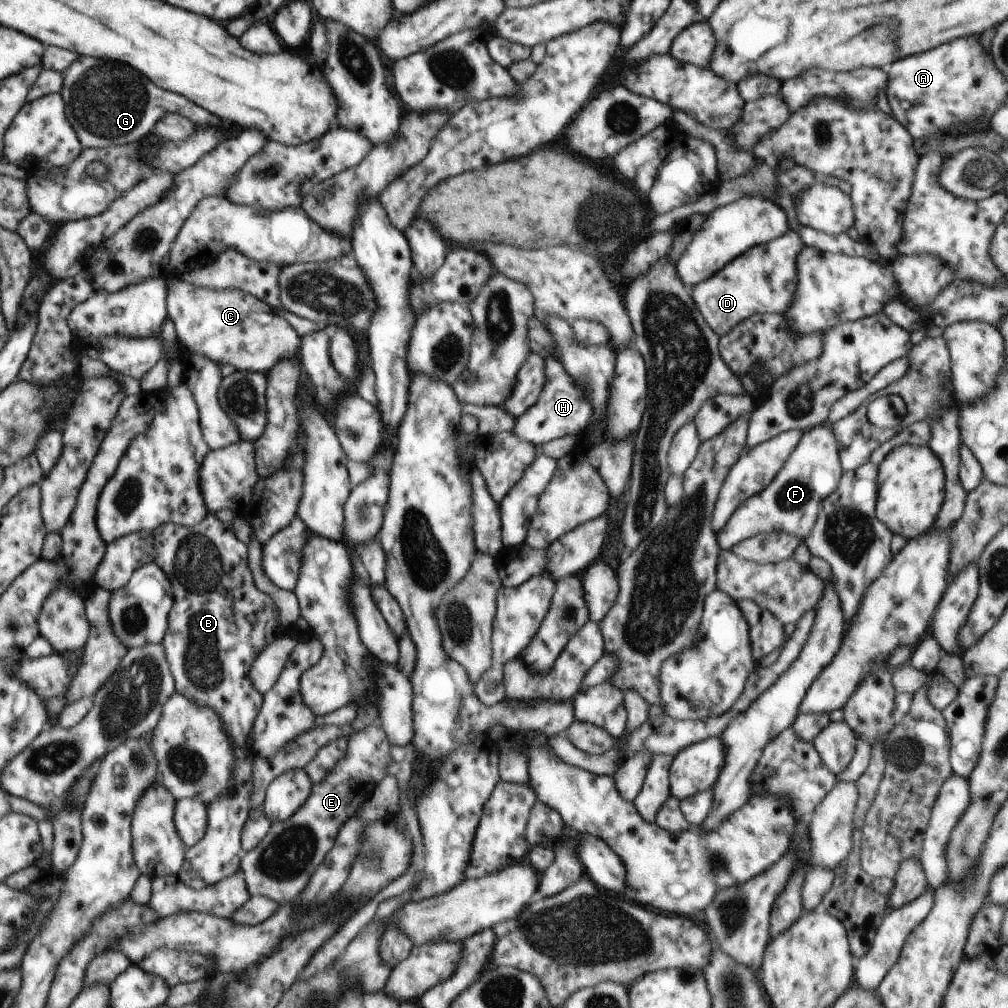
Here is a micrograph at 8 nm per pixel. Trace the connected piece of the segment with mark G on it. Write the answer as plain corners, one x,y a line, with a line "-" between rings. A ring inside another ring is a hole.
90,56
78,58
67,68
60,94
65,100
66,116
69,117
84,149
106,148
140,141
152,133
158,122
170,112
182,114
197,127
206,124
222,126
220,118
180,94
160,90
132,66

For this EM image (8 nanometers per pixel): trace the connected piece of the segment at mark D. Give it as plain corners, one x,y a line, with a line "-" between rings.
788,232
774,242
751,248
746,254
726,264
710,280
694,286
692,300
708,326
721,337
754,314
785,313
795,299
798,284
797,258
805,246
798,232

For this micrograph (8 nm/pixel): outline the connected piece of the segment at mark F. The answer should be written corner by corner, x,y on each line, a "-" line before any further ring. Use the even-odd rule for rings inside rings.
826,423
805,431
794,452
790,453
788,460
783,464
776,478
762,492
747,498
740,504
731,514
724,528
716,533
720,548
730,551
736,543
744,539
770,533
790,533
797,536
800,542
804,541
811,535
811,530
814,528
821,511
822,501
838,488
843,471
839,459
837,440
830,425

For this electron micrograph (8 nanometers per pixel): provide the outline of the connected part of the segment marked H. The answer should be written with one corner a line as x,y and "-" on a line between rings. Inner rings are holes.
550,357
545,360
545,385
539,399
527,411
524,411
516,420
512,432
524,442
532,443
540,449
545,442
554,438
580,435
589,426
593,417
593,404
585,394
575,385
571,376
566,372
564,365

